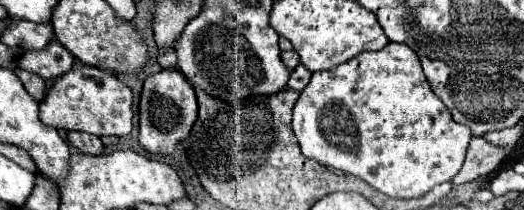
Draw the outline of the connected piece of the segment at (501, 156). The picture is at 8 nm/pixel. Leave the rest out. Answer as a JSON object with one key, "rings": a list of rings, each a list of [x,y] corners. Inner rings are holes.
{"rings":[[[472,137],[468,153],[466,153],[466,161],[452,183],[462,185],[462,183],[470,183],[480,177],[488,177],[490,173],[500,169],[506,157],[508,157],[506,147],[494,145],[486,141],[484,137]]]}

